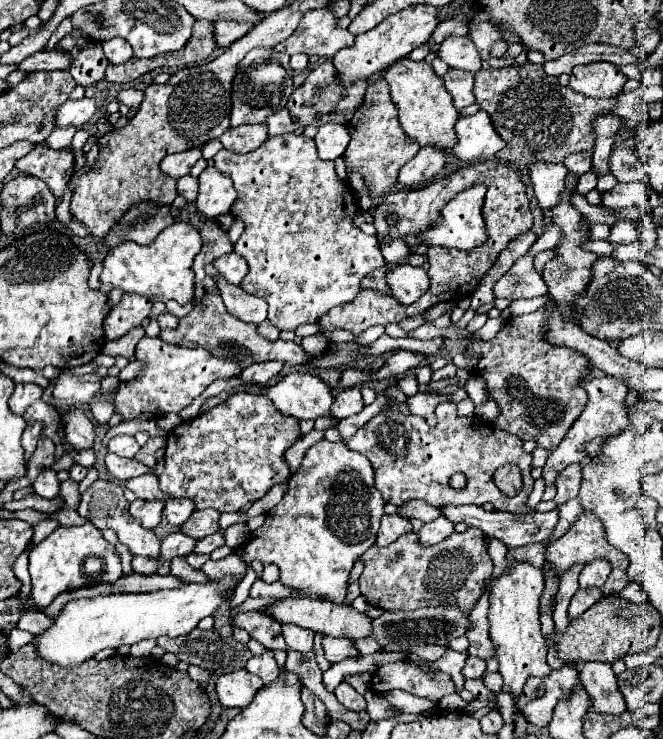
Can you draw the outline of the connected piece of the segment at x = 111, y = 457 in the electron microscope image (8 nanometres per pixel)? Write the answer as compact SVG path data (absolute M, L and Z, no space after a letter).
M107 454L105 458L107 462L107 470L119 480L119 482L125 482L129 478L135 478L135 476L141 476L145 472L149 472L149 466L147 464L141 464L137 460L127 460L127 458L119 458L115 454Z

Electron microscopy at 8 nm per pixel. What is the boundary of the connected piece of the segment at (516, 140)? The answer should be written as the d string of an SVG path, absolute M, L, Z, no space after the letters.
M523 62L505 70L477 70L473 94L481 110L485 110L497 134L507 146L497 154L499 160L527 170L531 162L563 162L573 152L593 148L591 122L599 112L613 112L615 98L587 98L567 86L557 84L555 76L543 72L543 64Z

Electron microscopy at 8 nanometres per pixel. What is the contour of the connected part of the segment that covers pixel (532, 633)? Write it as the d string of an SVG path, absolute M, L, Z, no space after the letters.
M515 564L511 572L499 576L491 590L489 606L489 638L495 646L495 658L499 662L499 674L503 682L511 686L511 694L517 698L527 682L527 676L547 676L551 672L545 656L549 644L541 632L539 622L539 598L543 592L543 572L531 564Z

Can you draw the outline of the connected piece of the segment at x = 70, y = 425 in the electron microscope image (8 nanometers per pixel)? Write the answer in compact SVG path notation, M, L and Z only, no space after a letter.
M71 408L69 412L63 412L67 426L65 426L65 436L67 442L75 450L91 450L95 442L95 428L91 420L77 408Z

